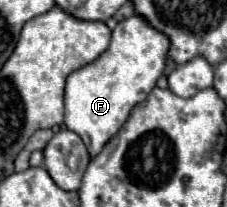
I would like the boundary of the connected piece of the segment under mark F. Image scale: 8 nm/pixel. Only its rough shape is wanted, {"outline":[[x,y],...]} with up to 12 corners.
{"outline":[[140,16],[66,78],[90,158],[144,102],[170,42]]}

